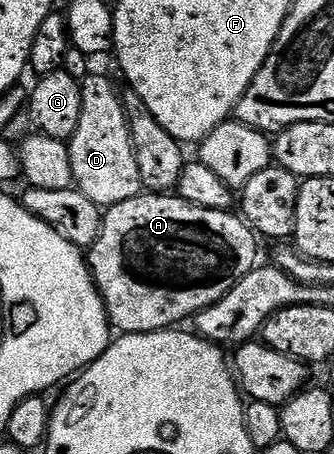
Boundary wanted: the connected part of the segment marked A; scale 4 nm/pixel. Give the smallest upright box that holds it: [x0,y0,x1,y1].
[88,191,258,333]

